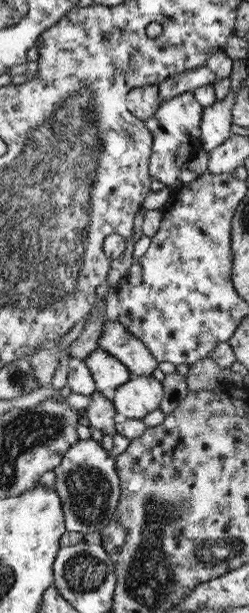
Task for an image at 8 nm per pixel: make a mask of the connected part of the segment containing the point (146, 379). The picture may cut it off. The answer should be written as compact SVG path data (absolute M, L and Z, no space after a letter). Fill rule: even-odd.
M152 375L133 376L110 394L118 416L141 420L160 408L163 397L162 382Z

